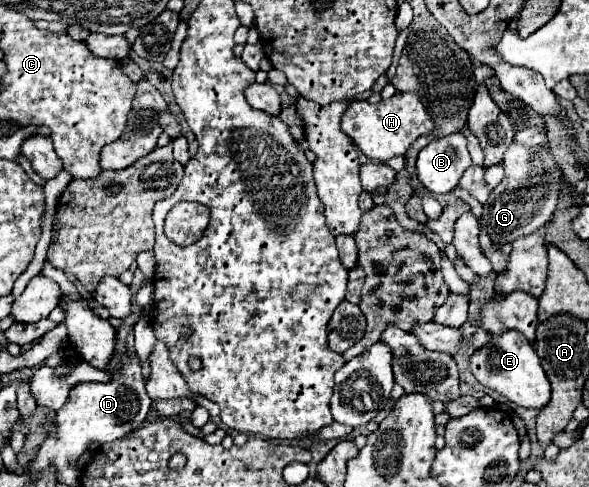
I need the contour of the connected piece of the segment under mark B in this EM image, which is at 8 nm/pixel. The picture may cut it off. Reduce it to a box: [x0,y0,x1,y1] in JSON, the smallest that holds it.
[417,132,471,196]

